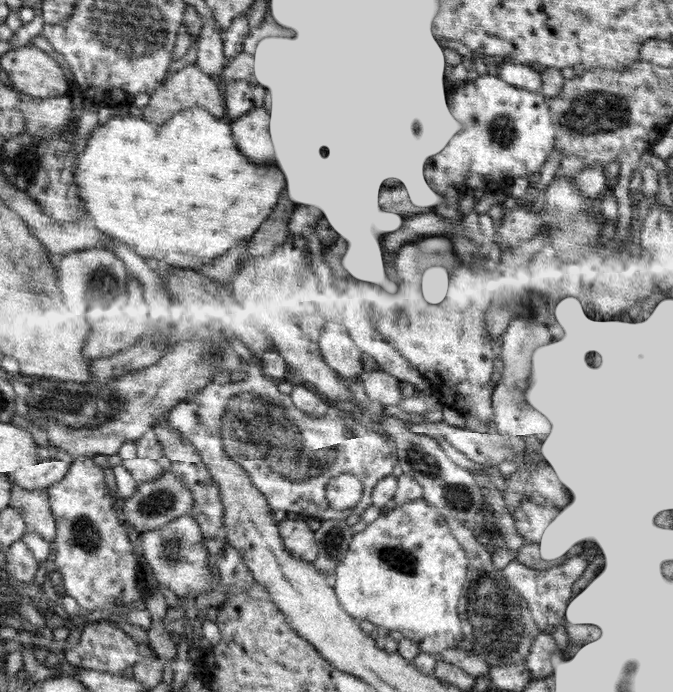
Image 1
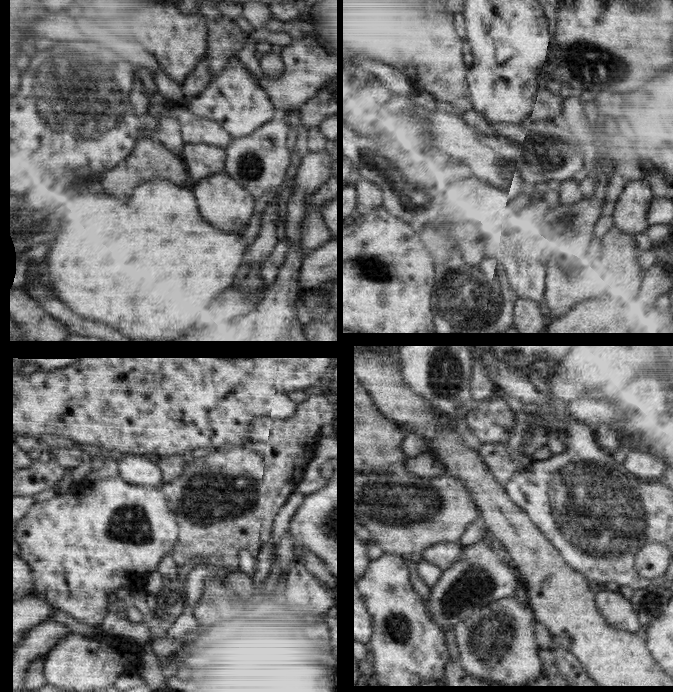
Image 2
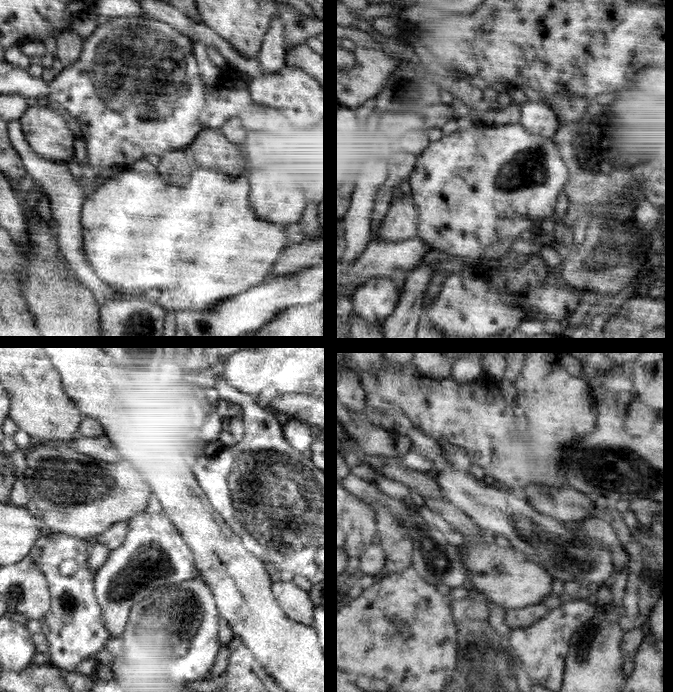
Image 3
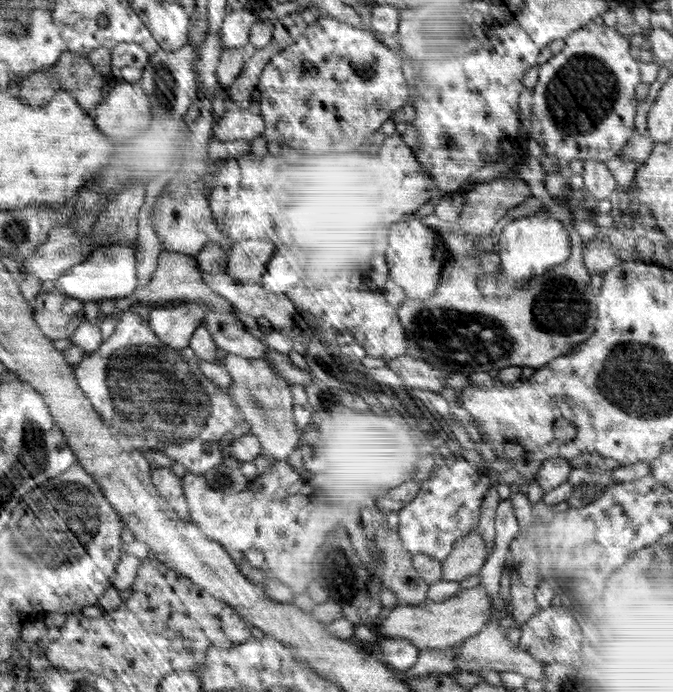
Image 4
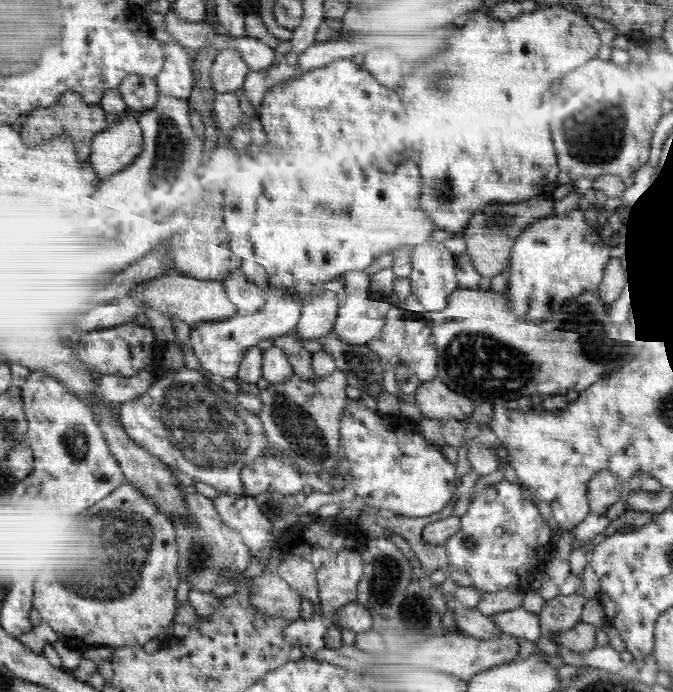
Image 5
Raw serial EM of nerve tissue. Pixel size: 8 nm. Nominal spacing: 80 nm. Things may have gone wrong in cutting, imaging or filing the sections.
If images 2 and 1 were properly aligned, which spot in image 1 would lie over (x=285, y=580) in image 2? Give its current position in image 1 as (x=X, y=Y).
(x=642, y=227)

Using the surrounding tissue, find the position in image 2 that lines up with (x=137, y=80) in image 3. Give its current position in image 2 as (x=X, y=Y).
(x=73, y=101)

